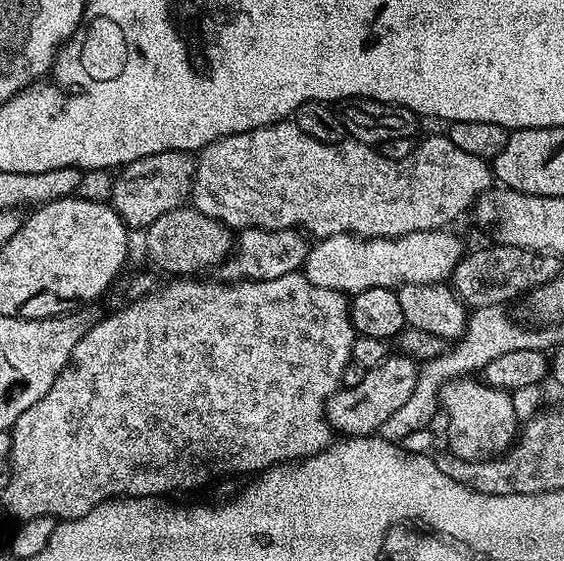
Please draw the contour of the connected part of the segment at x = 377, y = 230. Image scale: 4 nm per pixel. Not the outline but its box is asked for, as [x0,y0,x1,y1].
[190,121,494,240]

